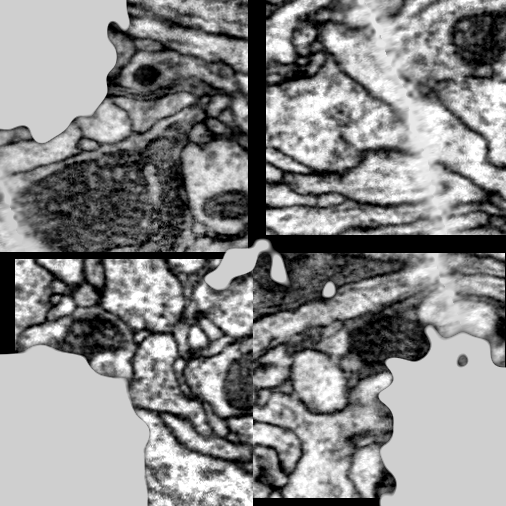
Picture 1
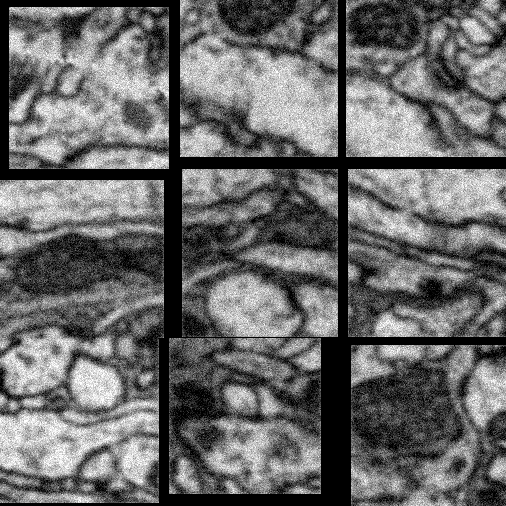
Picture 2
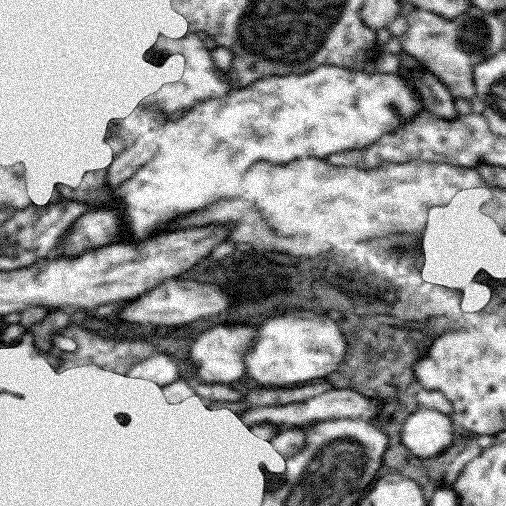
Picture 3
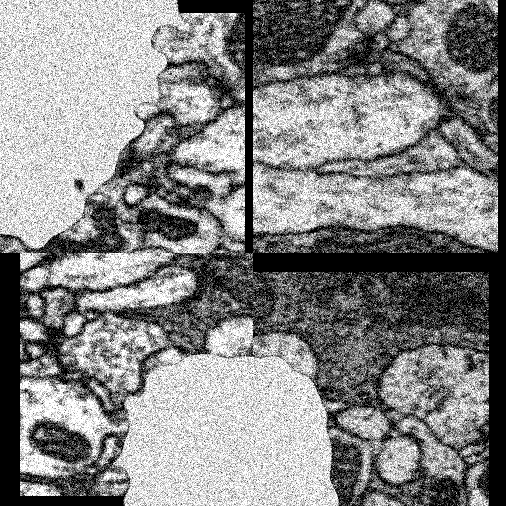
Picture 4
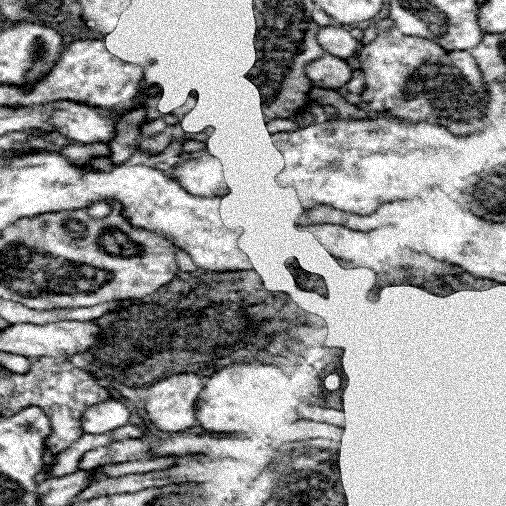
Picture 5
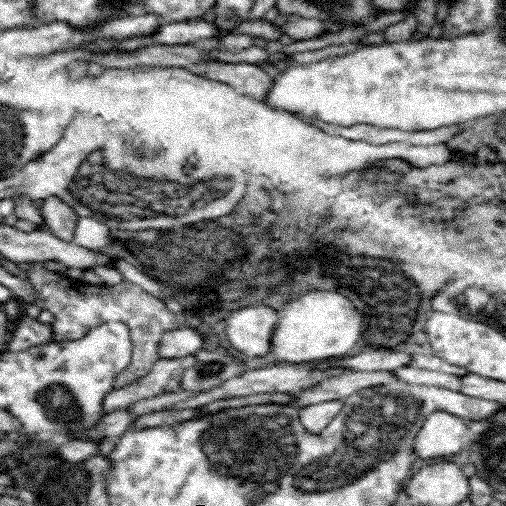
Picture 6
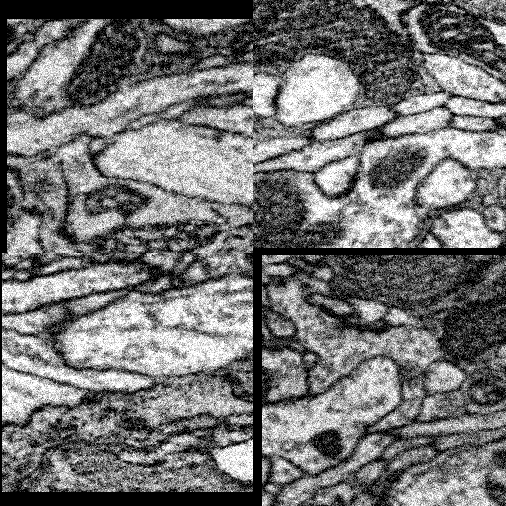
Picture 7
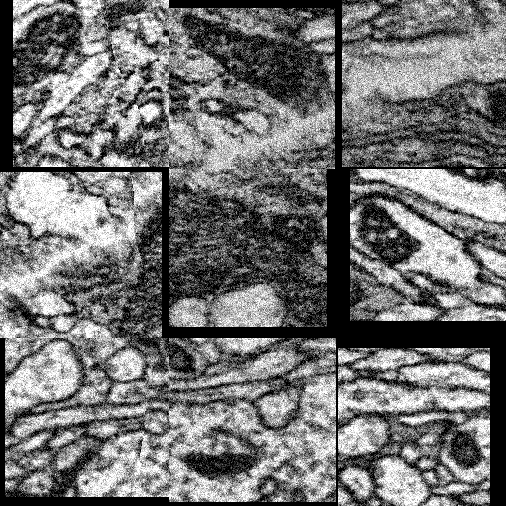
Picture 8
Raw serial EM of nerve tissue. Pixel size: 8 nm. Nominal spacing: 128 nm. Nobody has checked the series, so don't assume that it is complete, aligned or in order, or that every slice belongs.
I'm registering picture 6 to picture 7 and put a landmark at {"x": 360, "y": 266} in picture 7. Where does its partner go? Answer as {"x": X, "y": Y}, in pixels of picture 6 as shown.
{"x": 103, "y": 230}

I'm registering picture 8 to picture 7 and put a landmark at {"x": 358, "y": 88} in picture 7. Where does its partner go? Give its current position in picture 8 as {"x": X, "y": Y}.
{"x": 292, "y": 306}

